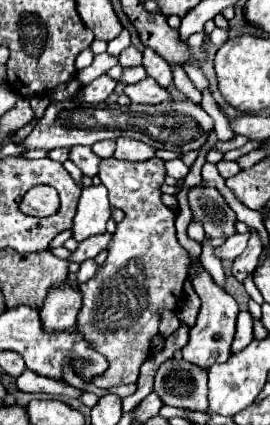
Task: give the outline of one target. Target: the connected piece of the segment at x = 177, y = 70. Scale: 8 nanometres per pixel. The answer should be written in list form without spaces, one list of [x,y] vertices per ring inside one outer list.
[[[172,66],[172,72],[174,72],[174,84],[176,84],[176,88],[180,92],[184,92],[190,100],[200,102],[202,100],[202,94],[200,94],[200,90],[196,90],[196,86],[192,84],[192,80],[188,80],[186,72],[180,66]]]

